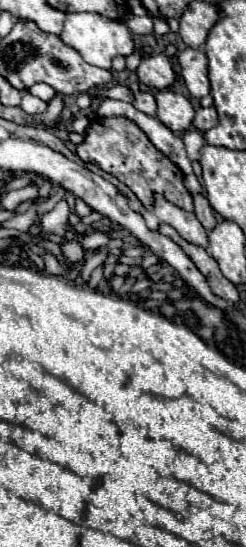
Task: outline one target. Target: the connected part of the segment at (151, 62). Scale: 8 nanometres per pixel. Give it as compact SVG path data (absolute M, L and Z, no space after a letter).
M168 47L166 55L150 55L150 57L142 57L140 65L138 65L138 79L142 85L150 87L150 89L168 89L176 75L172 69L172 61L170 57L176 53L176 47Z

